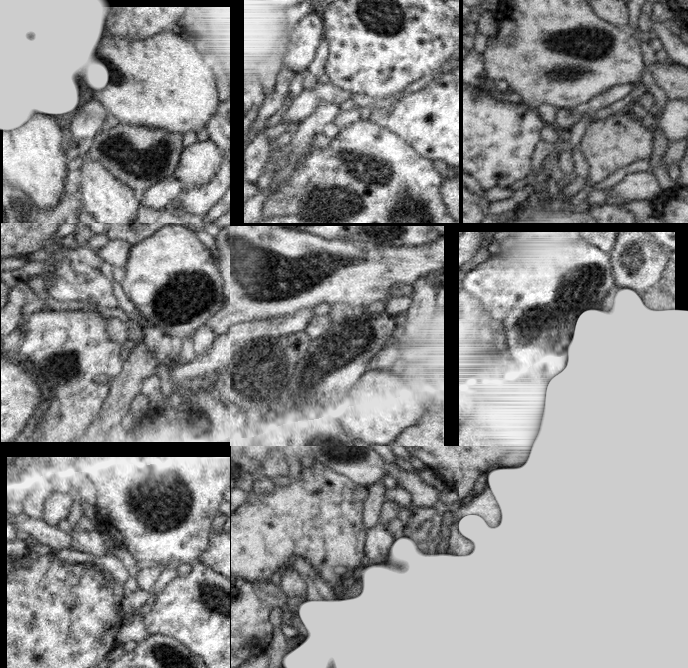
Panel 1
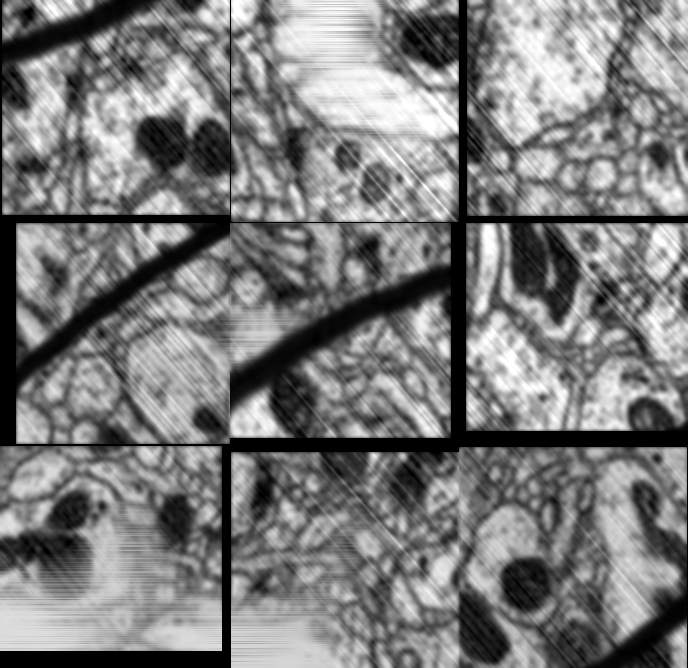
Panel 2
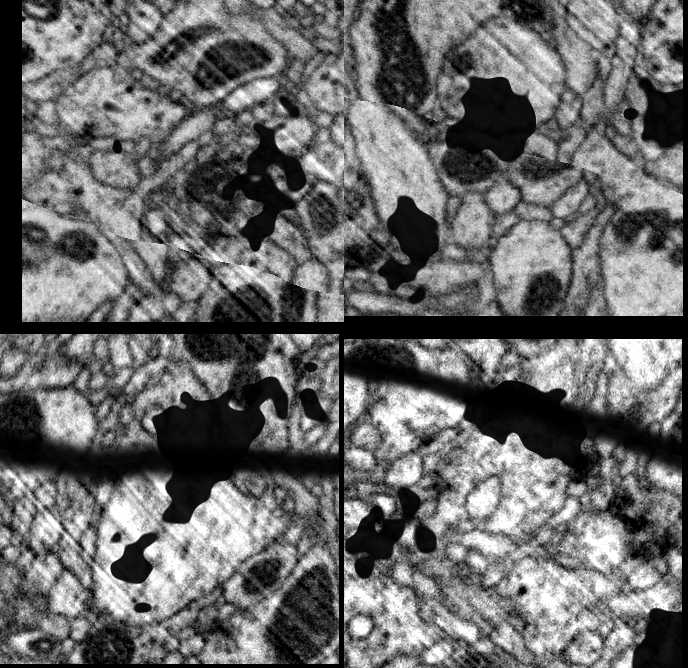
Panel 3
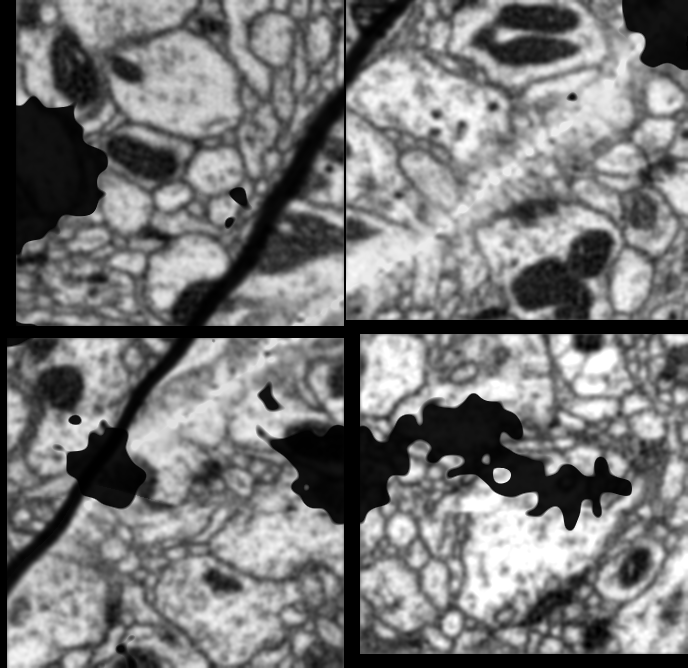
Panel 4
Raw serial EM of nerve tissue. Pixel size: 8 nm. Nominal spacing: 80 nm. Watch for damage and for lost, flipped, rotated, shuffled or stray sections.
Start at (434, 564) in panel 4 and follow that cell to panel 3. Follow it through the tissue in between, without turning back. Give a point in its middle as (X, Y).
(69, 596)

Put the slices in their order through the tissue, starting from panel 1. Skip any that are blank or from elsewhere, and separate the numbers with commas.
1, 4, 2, 3

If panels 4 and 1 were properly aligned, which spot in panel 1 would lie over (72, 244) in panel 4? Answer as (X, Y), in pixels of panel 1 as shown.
(60, 239)

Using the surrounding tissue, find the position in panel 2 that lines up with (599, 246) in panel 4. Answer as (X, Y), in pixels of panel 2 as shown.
(79, 497)

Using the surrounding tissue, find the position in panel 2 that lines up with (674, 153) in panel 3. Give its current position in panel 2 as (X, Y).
(72, 289)

